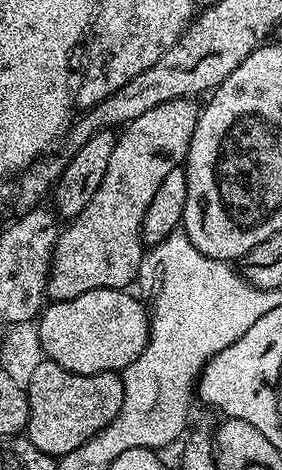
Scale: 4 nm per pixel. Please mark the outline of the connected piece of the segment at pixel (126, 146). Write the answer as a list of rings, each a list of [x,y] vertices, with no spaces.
[[[191,97],[165,101],[149,109],[149,113],[141,113],[141,117],[126,124],[118,132],[113,154],[109,157],[109,169],[105,169],[105,177],[101,185],[97,185],[93,201],[89,201],[89,205],[81,209],[79,216],[70,220],[60,230],[59,240],[55,242],[55,252],[51,254],[51,274],[47,281],[47,289],[52,300],[72,299],[93,289],[122,291],[136,282],[139,266],[145,254],[145,247],[141,242],[141,221],[145,221],[145,209],[149,209],[149,201],[153,201],[153,196],[157,194],[161,181],[165,181],[165,176],[186,160],[200,110],[200,104]]]

